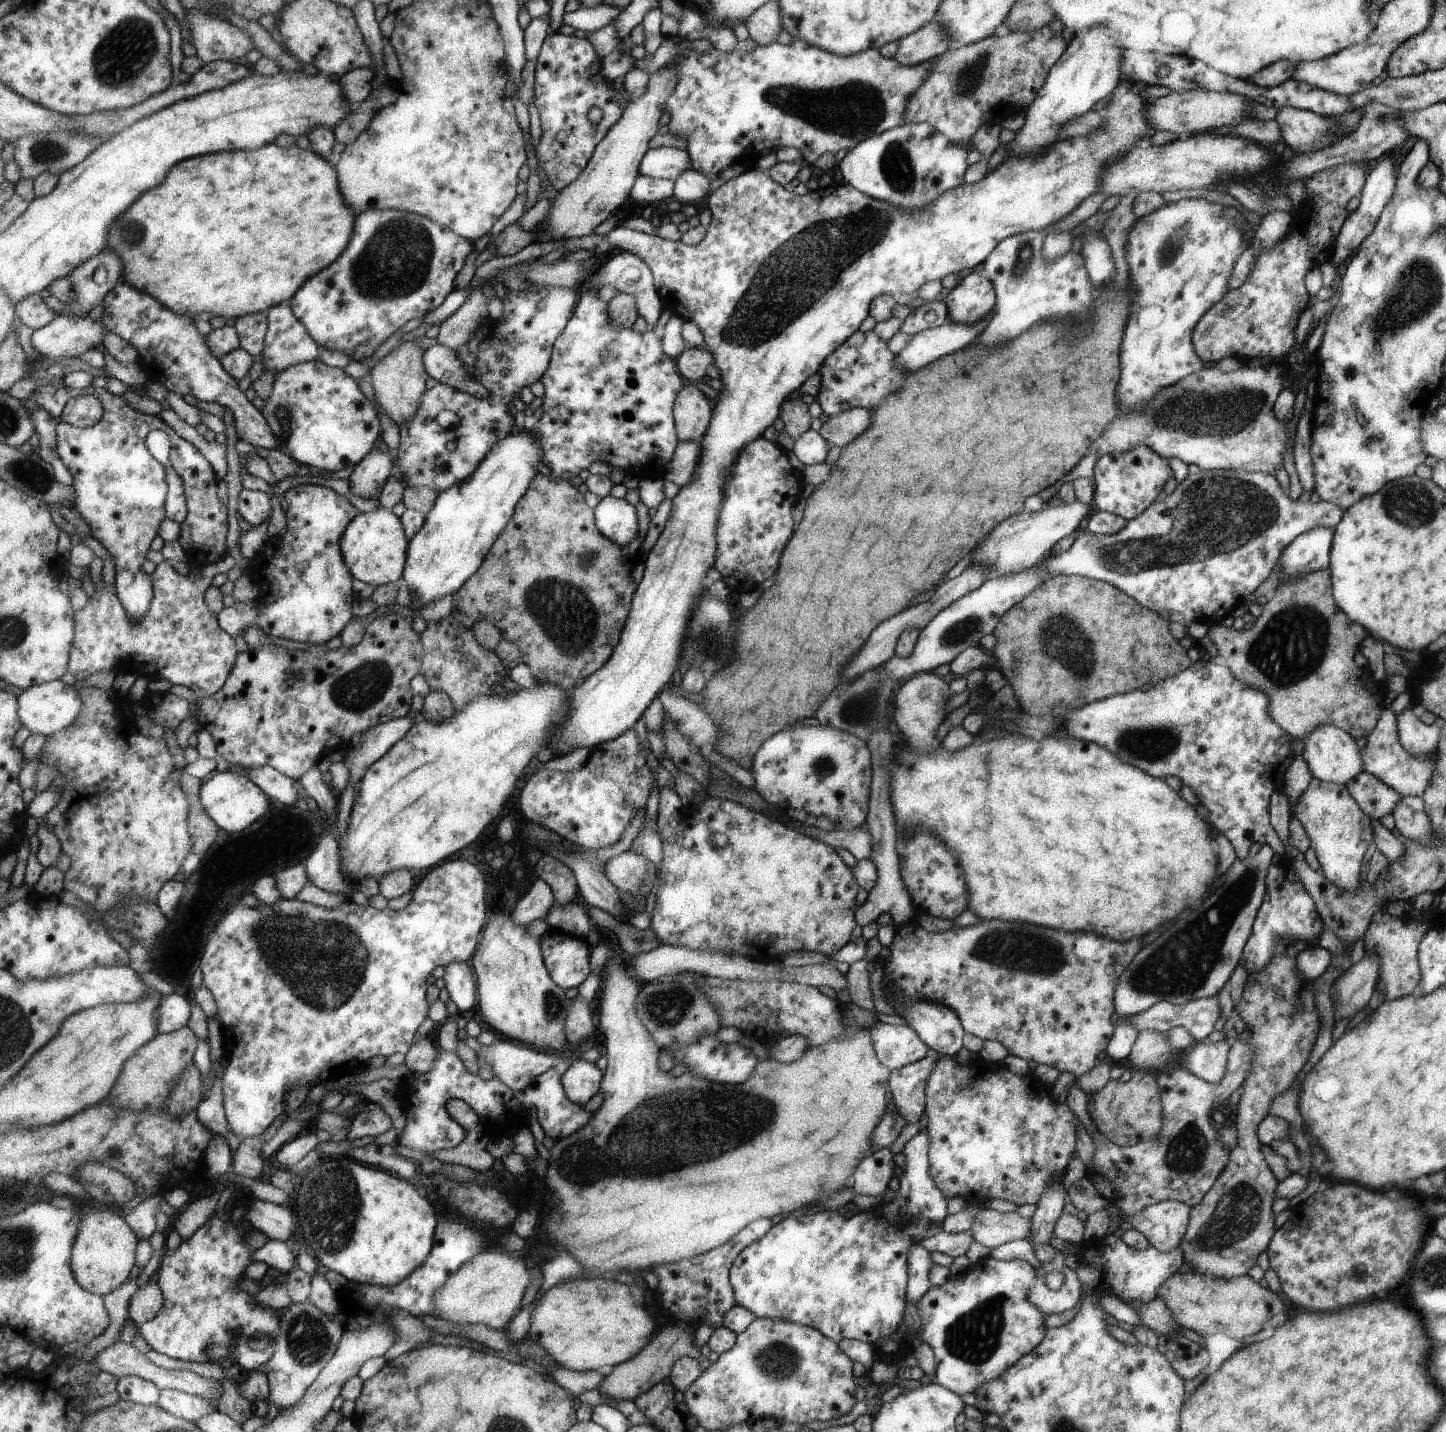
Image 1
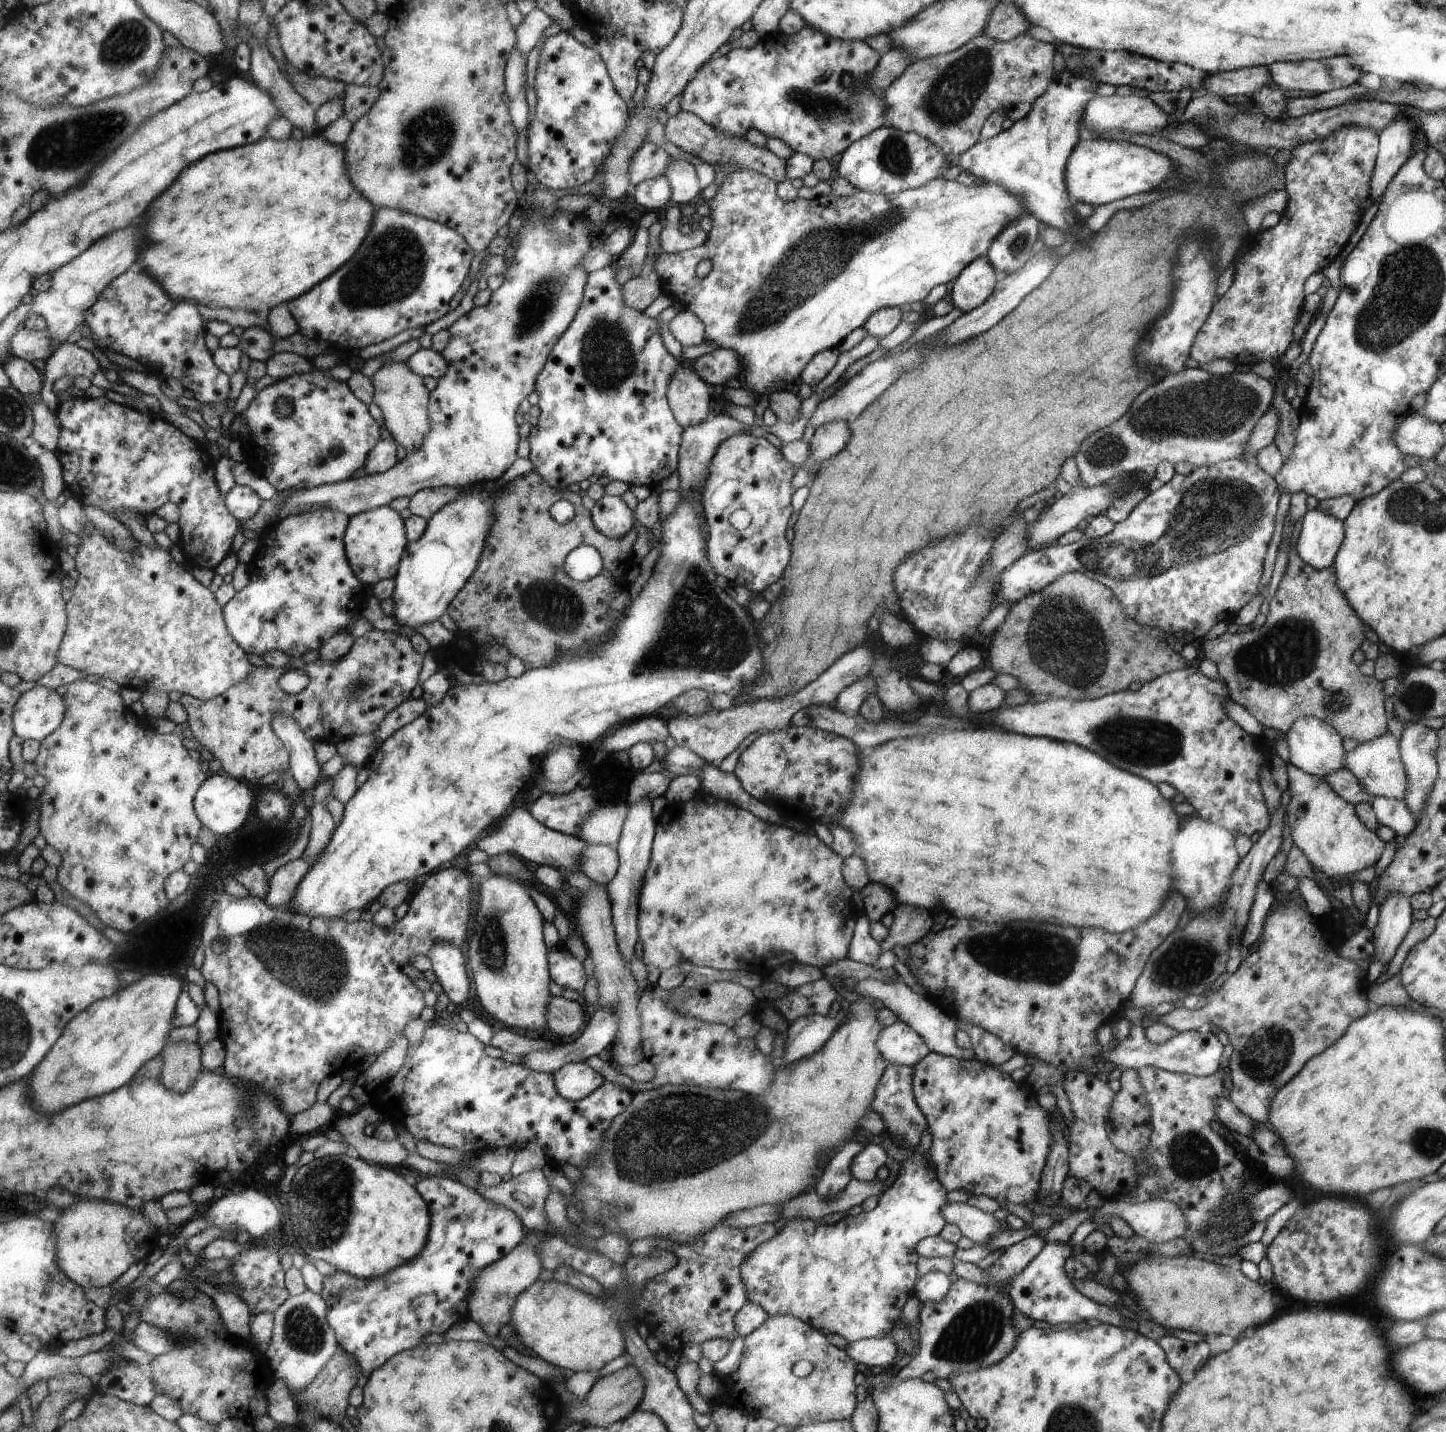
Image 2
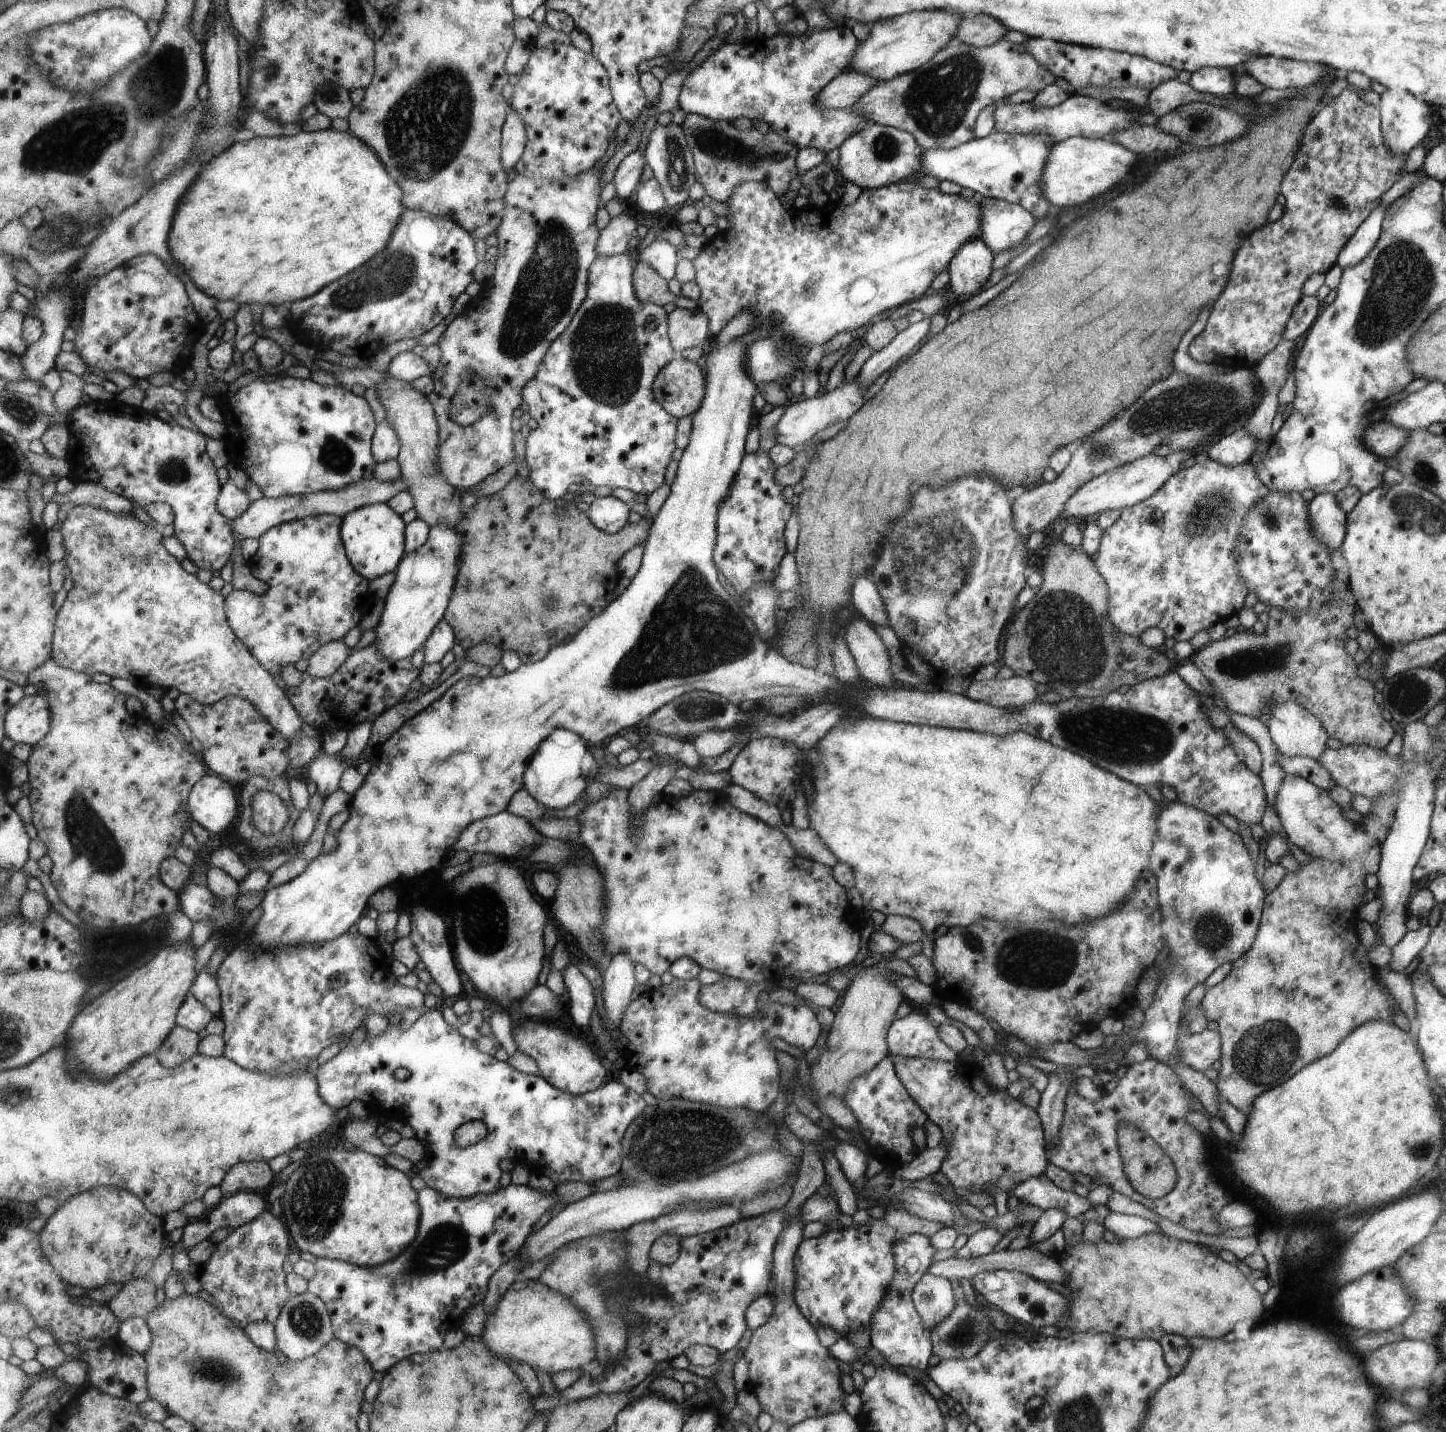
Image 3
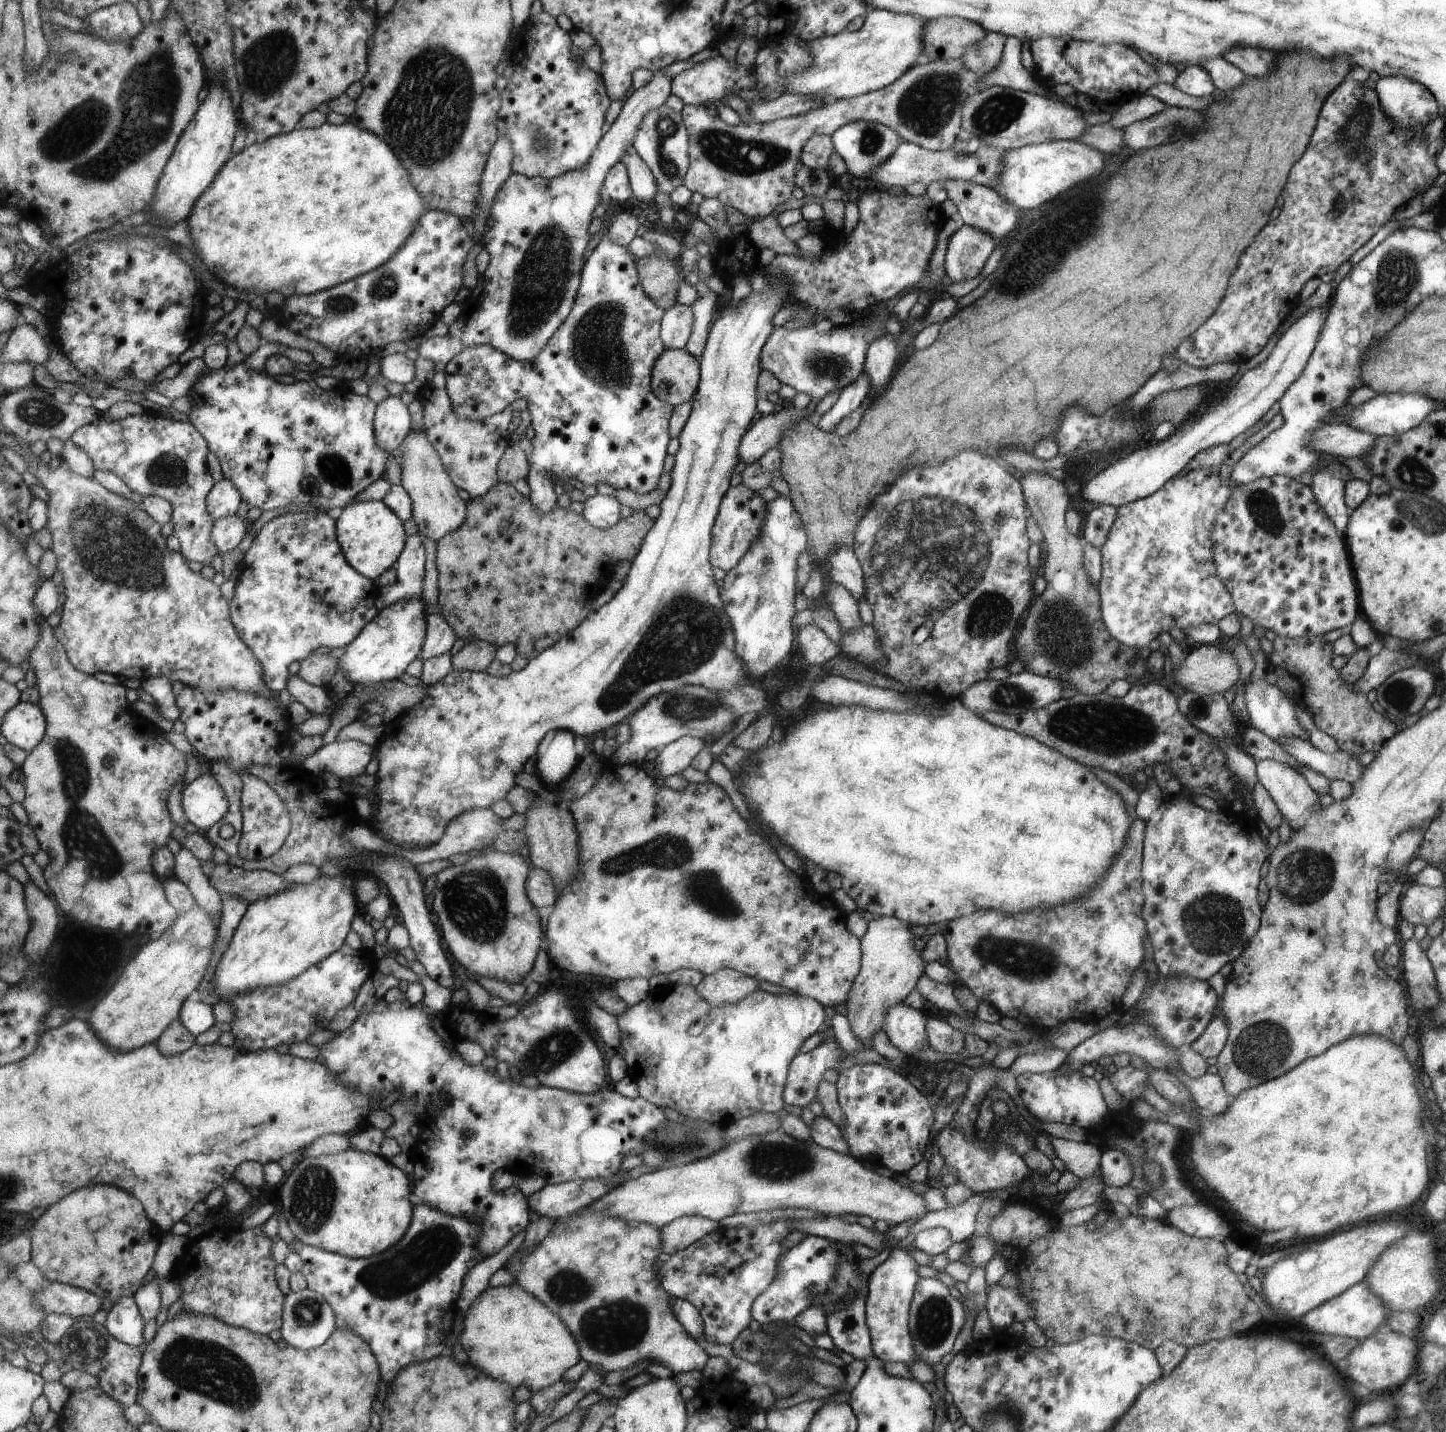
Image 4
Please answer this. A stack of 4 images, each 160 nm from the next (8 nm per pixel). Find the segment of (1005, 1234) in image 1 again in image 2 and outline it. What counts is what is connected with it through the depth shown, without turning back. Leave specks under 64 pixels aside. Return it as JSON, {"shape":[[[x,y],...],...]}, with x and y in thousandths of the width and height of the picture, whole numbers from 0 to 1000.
{"shape":[[[656,840],[652,844],[654,854],[660,855],[664,860],[664,863],[670,865],[674,869],[681,868],[688,861],[696,858],[693,857],[692,853],[687,850],[687,847],[683,847],[669,841],[669,840]]]}

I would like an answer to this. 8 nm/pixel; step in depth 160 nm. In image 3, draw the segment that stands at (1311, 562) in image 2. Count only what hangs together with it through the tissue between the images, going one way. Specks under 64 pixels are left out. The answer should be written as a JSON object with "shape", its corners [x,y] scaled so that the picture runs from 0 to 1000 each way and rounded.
{"shape":[[[921,344],[909,344],[905,351],[905,363],[908,376],[911,376],[918,383],[923,384],[928,379],[929,375],[931,359],[926,355],[923,346]]]}

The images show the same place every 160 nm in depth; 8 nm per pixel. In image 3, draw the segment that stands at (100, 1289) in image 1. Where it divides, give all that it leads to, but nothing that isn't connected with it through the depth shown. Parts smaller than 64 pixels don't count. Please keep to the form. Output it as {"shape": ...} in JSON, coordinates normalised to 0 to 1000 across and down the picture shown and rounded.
{"shape":[[[68,828],[66,831],[62,831],[62,832],[57,832],[57,834],[53,834],[50,835],[50,838],[46,838],[34,852],[34,855],[31,856],[28,860],[28,867],[30,872],[31,876],[35,878],[40,888],[40,890],[49,897],[57,899],[59,902],[73,899],[74,897],[82,897],[85,899],[89,895],[99,892],[100,890],[104,888],[106,883],[108,882],[108,878],[112,875],[113,866],[115,860],[114,860],[114,852],[113,849],[106,848],[104,844],[91,832],[84,831],[81,829]]]}

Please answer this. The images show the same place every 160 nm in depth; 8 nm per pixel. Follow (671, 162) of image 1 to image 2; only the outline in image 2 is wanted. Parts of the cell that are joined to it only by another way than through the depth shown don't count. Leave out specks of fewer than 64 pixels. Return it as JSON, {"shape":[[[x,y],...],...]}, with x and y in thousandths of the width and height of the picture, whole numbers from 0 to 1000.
{"shape":[[[446,100],[438,110],[436,116],[436,129],[459,122],[462,118],[464,108],[452,100]]]}

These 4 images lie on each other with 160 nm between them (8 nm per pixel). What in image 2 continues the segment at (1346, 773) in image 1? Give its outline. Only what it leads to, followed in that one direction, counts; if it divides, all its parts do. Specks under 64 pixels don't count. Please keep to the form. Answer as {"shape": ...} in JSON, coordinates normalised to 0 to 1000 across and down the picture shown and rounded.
{"shape":[[[909,501],[896,502],[888,514],[891,524],[891,533],[901,539],[915,543],[925,537],[929,536],[930,525],[927,522],[929,516],[927,515],[927,512],[916,503]]]}

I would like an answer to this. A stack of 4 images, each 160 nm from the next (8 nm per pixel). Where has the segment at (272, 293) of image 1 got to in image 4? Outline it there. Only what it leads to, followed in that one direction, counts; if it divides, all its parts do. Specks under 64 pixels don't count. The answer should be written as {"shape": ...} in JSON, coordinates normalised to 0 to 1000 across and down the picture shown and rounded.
{"shape":[[[241,84],[237,87],[225,86],[221,89],[204,90],[185,96],[181,100],[175,100],[175,102],[173,101],[169,103],[169,105],[167,104],[163,107],[158,111],[158,115],[156,114],[156,117],[150,122],[150,126],[144,133],[145,134],[141,134],[138,137],[133,149],[130,152],[133,166],[136,169],[136,177],[140,181],[142,187],[155,199],[160,200],[165,204],[169,203],[173,207],[183,207],[185,204],[190,203],[196,205],[198,208],[203,206],[214,206],[251,192],[267,184],[273,178],[288,161],[291,151],[296,147],[293,137],[286,128],[284,120],[273,109],[270,102],[265,99],[261,93],[248,89]]]}

